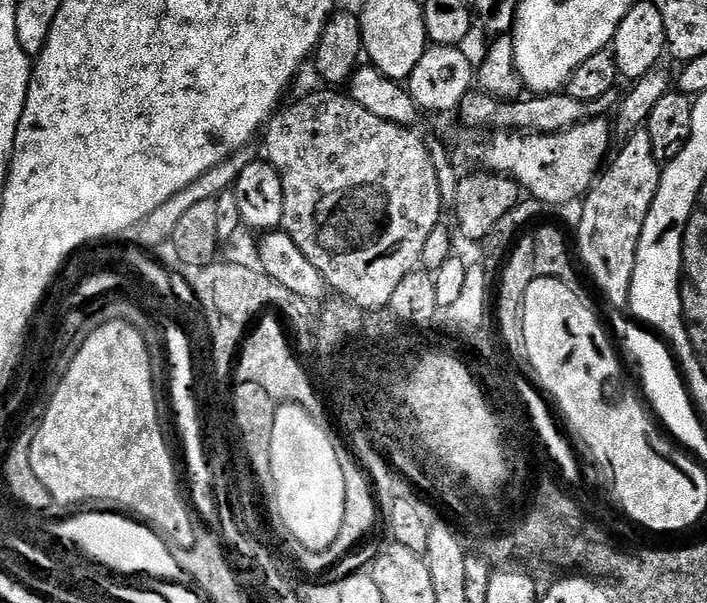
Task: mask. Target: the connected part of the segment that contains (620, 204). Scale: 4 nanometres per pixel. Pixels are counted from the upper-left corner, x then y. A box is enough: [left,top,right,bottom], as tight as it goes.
[574,130,661,308]

